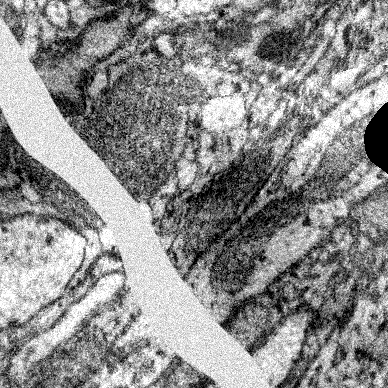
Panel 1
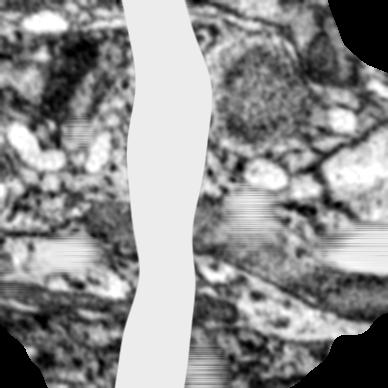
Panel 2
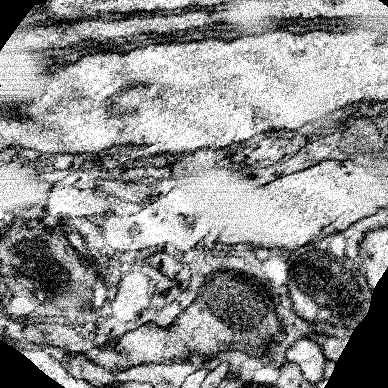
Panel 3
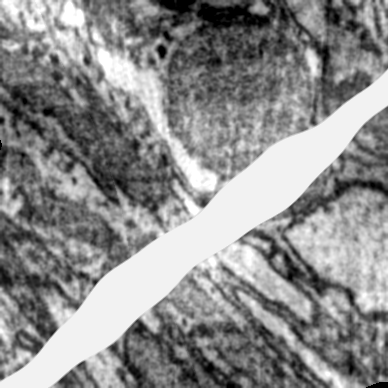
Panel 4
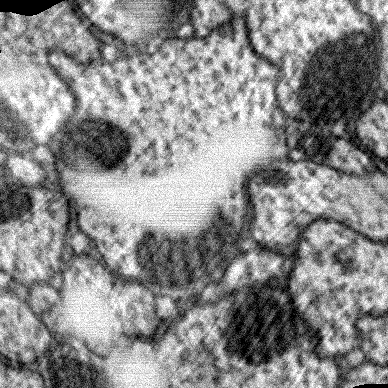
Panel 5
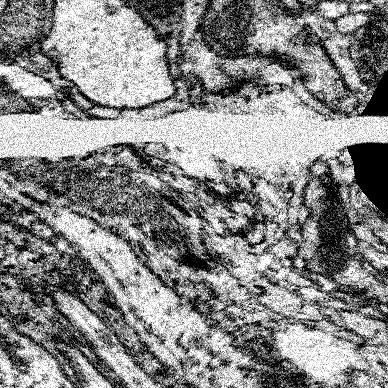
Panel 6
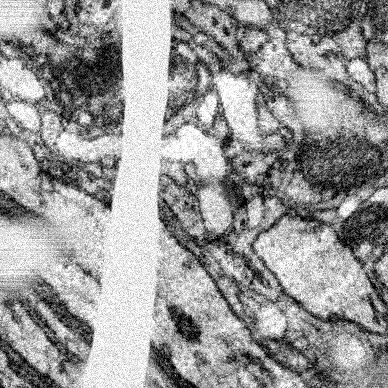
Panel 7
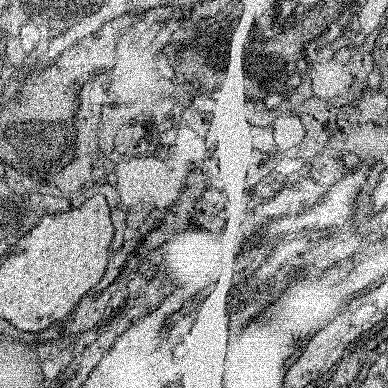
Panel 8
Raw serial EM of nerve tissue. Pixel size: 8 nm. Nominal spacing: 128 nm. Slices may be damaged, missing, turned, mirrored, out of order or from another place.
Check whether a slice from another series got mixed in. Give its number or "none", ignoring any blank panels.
5

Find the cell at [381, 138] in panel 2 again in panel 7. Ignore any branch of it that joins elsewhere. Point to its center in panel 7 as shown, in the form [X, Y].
[320, 273]

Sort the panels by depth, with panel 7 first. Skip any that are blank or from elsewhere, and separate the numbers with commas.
7, 3, 8, 6, 2, 1, 4

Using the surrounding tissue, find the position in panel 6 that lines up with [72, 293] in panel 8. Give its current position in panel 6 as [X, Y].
[77, 84]

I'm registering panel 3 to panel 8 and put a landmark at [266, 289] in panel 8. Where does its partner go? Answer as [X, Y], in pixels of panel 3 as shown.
[227, 75]

